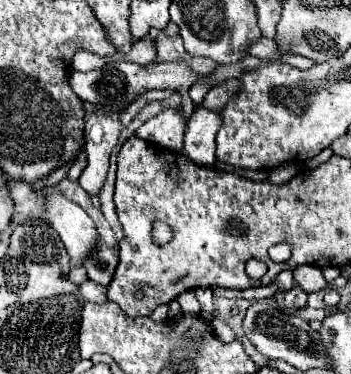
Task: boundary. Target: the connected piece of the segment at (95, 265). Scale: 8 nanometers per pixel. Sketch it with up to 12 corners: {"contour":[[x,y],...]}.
{"contour":[[98,238],[82,260],[88,280],[108,286],[118,266],[118,250]]}

